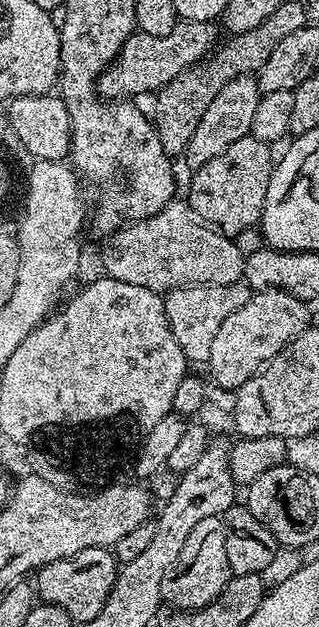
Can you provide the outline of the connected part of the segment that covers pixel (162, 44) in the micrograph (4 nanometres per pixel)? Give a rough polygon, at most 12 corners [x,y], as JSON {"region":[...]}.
{"region":[[216,21],[132,32],[100,74],[109,101],[155,94],[217,44]]}

